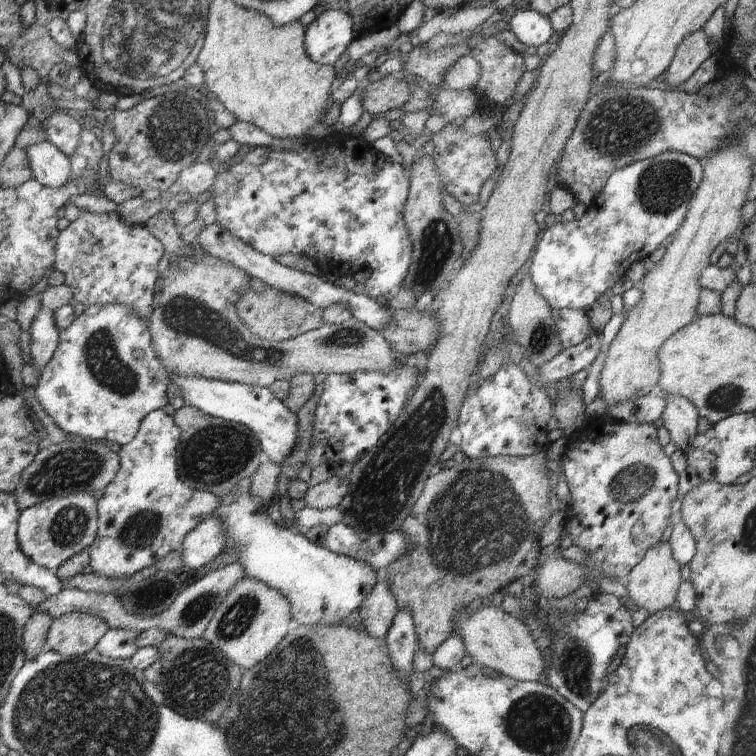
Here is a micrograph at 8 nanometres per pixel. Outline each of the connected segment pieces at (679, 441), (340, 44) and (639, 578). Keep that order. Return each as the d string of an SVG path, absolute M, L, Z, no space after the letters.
M674 395L665 400L661 417L675 446L685 450L698 434L696 427L700 416L696 407L687 398Z
M325 7L318 10L315 20L306 27L303 43L313 61L333 65L356 35L347 12Z
M660 541L656 546L648 549L644 558L628 573L624 585L630 599L625 601L631 606L648 610L650 615L665 608L676 608L676 595L682 582L681 567L681 564L673 557L669 542Z

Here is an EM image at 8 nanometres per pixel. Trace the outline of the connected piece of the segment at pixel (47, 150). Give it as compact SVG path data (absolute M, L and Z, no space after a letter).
M42 141L26 150L33 177L44 186L57 189L71 178L71 160L50 141Z

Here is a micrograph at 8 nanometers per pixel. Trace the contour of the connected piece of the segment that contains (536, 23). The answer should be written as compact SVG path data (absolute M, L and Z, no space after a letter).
M532 8L515 10L514 14L507 16L505 25L527 47L548 42L555 31L550 19Z

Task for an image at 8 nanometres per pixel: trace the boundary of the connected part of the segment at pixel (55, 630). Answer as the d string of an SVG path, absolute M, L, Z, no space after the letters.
M82 611L59 616L50 625L44 651L66 656L86 654L95 648L109 629L104 619Z

